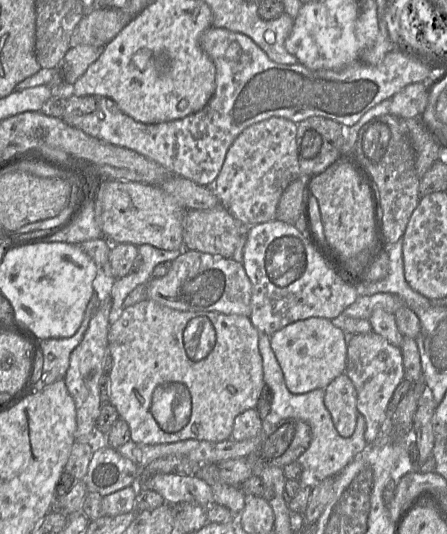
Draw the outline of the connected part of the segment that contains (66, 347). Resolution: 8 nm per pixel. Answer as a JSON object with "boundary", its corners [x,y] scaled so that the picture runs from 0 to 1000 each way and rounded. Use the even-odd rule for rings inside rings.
{"boundary":[[[208,549],[192,575],[183,605],[163,629],[89,637],[96,685],[89,708],[76,713],[81,732],[143,708],[154,687],[157,665],[183,639],[208,584],[213,579],[219,579],[221,571],[224,564],[217,552]]]}

